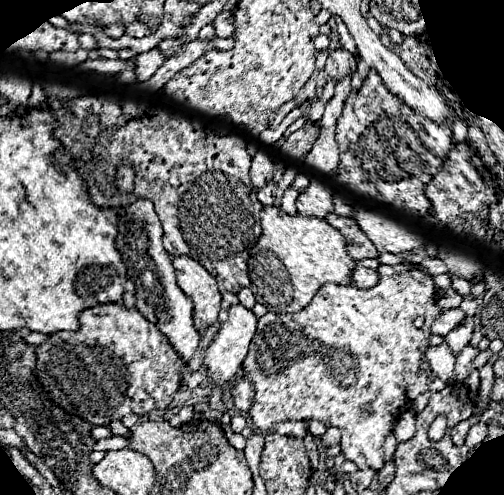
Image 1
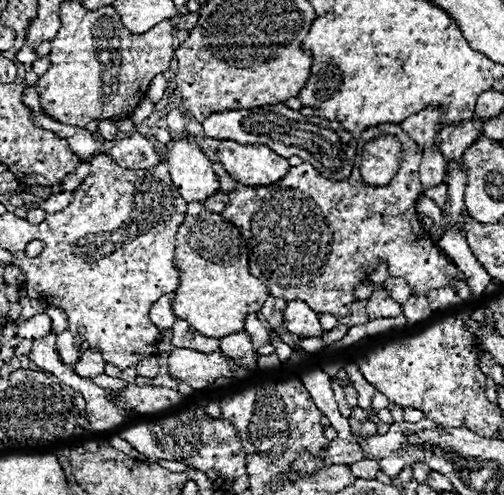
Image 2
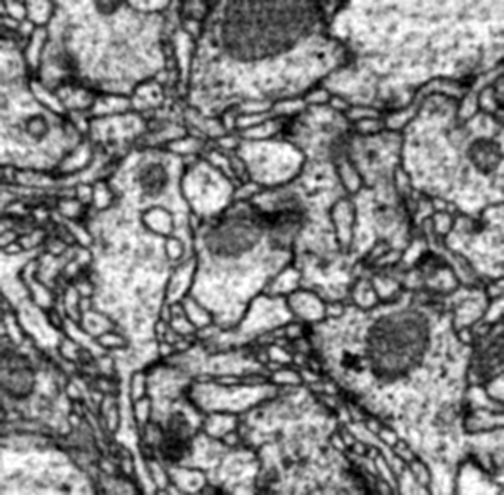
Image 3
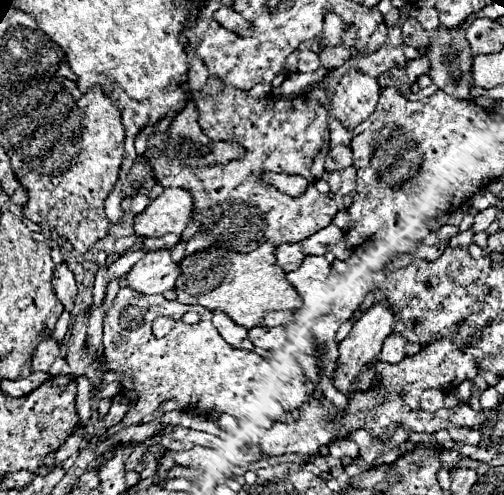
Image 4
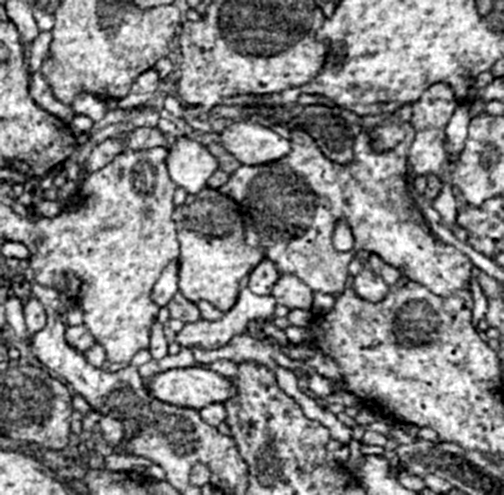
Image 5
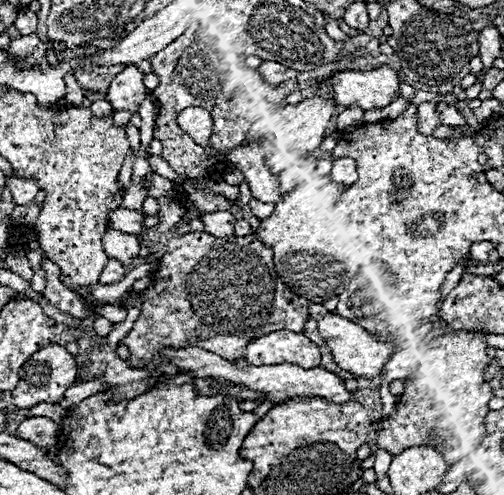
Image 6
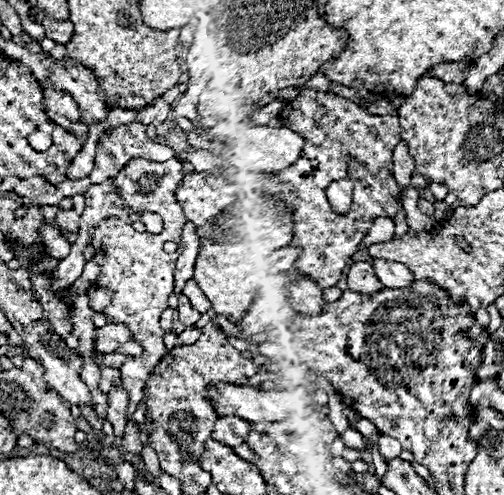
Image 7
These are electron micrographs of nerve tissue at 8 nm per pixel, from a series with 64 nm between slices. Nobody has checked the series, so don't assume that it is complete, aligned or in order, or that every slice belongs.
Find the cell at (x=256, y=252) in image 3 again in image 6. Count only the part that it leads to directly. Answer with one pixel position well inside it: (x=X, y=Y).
(x=307, y=230)

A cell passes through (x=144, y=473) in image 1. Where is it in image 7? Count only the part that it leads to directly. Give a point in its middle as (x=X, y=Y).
(x=164, y=11)

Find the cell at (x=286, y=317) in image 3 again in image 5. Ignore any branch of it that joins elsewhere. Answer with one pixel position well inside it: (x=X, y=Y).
(x=212, y=335)

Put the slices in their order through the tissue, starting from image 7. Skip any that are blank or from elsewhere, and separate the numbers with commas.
7, 3, 4, 5, 2, 1, 6

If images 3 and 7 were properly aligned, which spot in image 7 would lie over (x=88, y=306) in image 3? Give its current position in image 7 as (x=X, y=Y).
(x=95, y=324)

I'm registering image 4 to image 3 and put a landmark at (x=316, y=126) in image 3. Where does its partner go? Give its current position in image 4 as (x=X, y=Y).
(x=165, y=155)

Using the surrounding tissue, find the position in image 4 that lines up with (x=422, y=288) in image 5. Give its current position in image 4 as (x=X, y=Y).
(x=362, y=125)

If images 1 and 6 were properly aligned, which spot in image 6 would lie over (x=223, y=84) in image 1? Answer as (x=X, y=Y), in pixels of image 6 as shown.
(x=76, y=212)

